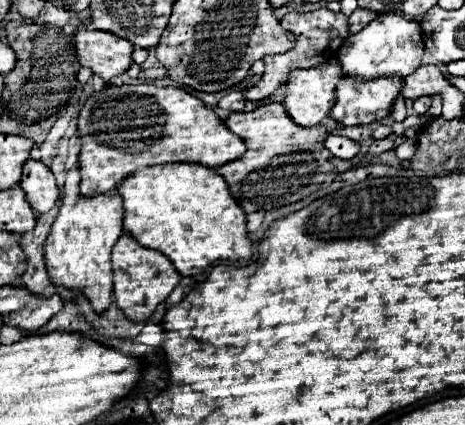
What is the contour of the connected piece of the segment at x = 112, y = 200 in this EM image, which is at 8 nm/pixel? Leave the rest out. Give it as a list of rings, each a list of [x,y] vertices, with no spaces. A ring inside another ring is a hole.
[[[79,163],[67,171],[63,187],[63,199],[59,215],[51,225],[45,241],[45,263],[53,283],[69,289],[81,289],[83,295],[93,303],[95,311],[101,313],[111,305],[113,271],[111,271],[111,247],[123,233],[123,199],[115,195],[83,197],[79,193]]]

